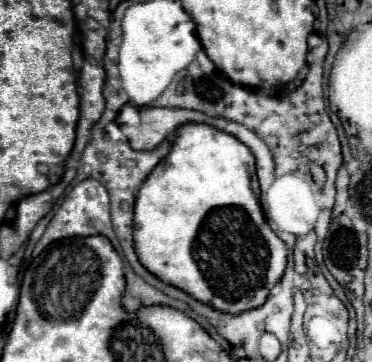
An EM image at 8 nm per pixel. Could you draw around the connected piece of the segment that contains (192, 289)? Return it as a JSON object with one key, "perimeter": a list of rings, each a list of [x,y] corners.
{"perimeter":[[[189,122],[189,124],[181,124],[177,130],[175,130],[175,138],[173,138],[173,144],[171,144],[171,152],[151,170],[149,178],[145,178],[139,194],[137,194],[137,200],[135,200],[135,218],[133,218],[133,240],[135,240],[135,250],[137,250],[137,256],[141,258],[141,264],[151,272],[151,274],[157,274],[157,278],[161,278],[163,282],[167,284],[173,284],[181,290],[185,290],[189,296],[213,306],[215,310],[221,310],[221,312],[241,312],[241,310],[249,310],[253,306],[261,306],[261,302],[265,302],[269,290],[281,280],[281,274],[285,270],[285,262],[287,262],[287,248],[283,244],[283,240],[269,228],[267,220],[265,220],[265,214],[261,210],[261,204],[259,204],[259,182],[257,182],[257,174],[255,174],[255,158],[251,154],[251,150],[241,142],[237,140],[235,136],[223,132],[223,130],[217,130],[209,124],[197,124],[197,122]]]}

